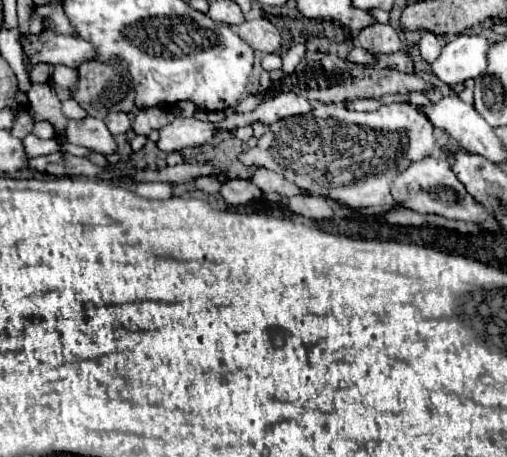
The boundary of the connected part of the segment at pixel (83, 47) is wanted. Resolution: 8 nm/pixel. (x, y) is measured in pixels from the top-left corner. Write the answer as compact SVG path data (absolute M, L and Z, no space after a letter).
M46 29L42 35L30 35L28 39L22 37L20 43L24 49L24 65L28 71L36 63L62 63L68 67L80 67L84 61L98 59L98 53L90 41L60 35L50 29Z

